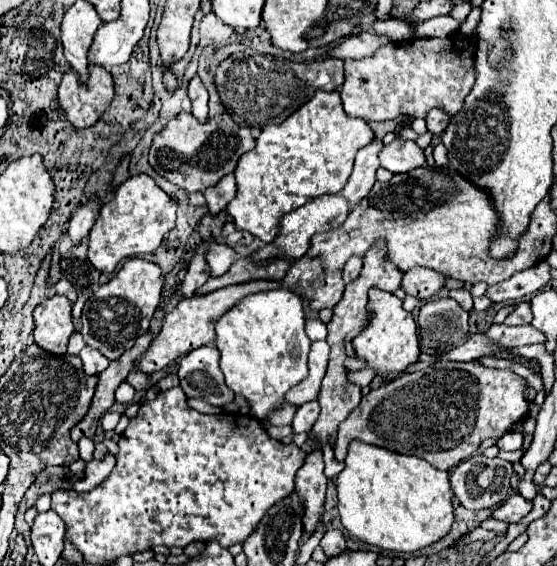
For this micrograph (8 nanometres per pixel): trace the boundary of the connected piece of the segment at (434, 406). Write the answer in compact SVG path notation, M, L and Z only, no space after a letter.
M480 361L468 363L436 363L434 367L402 375L380 389L372 389L362 397L362 403L350 411L350 415L338 427L338 439L334 445L336 461L344 461L352 439L372 443L402 455L416 455L426 459L440 471L450 471L464 459L472 457L478 445L486 439L500 441L512 427L522 423L530 413L530 401L526 397L526 379L514 371L500 371L484 367Z

